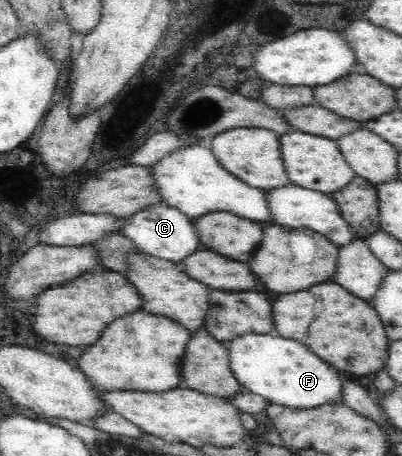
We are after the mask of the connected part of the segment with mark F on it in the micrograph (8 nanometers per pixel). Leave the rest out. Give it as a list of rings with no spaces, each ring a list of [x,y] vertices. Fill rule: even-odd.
[[[246,332],[226,342],[229,368],[243,391],[293,409],[309,409],[330,402],[342,402],[343,379],[333,367],[317,359],[303,343],[277,333]]]

